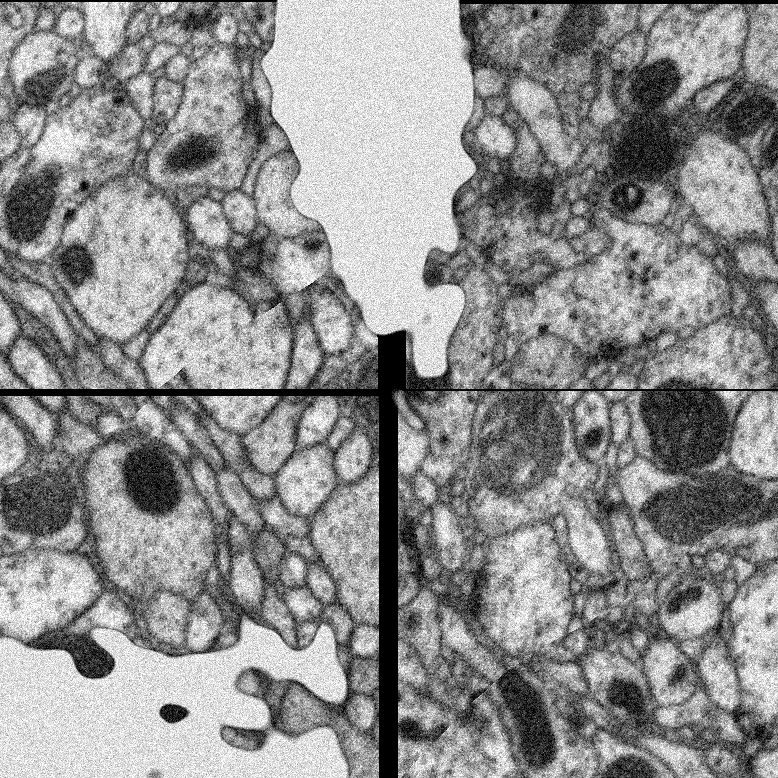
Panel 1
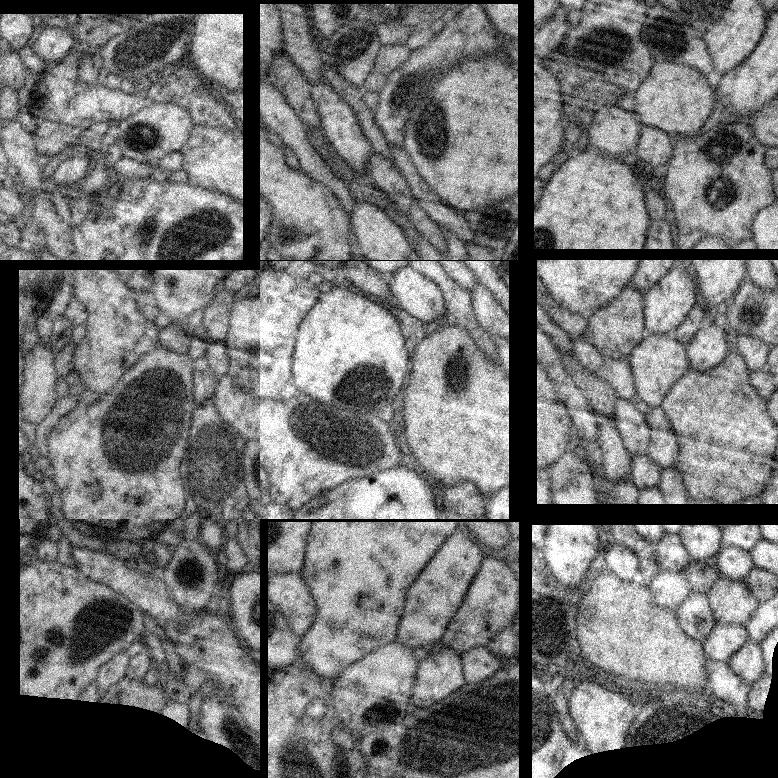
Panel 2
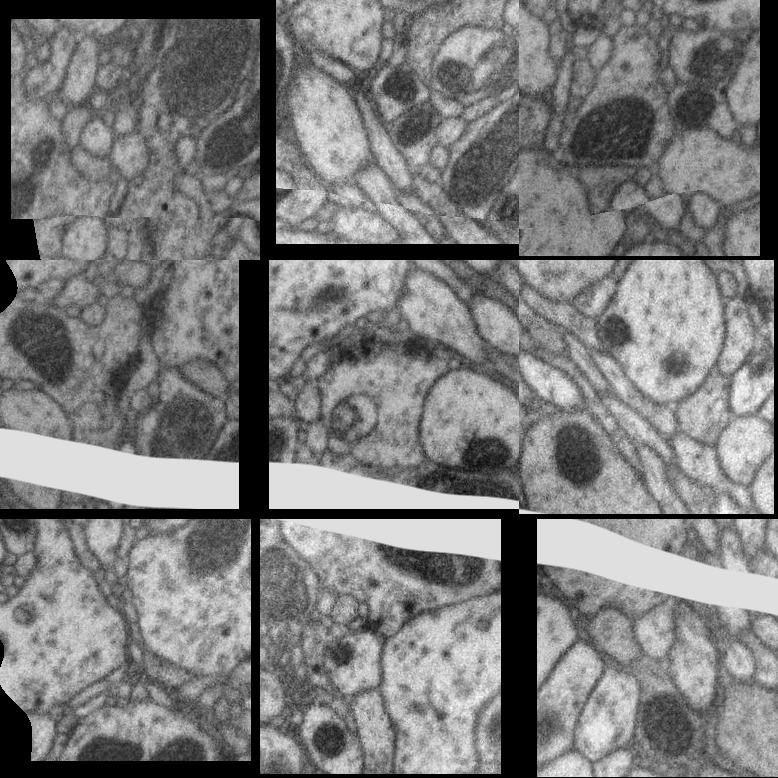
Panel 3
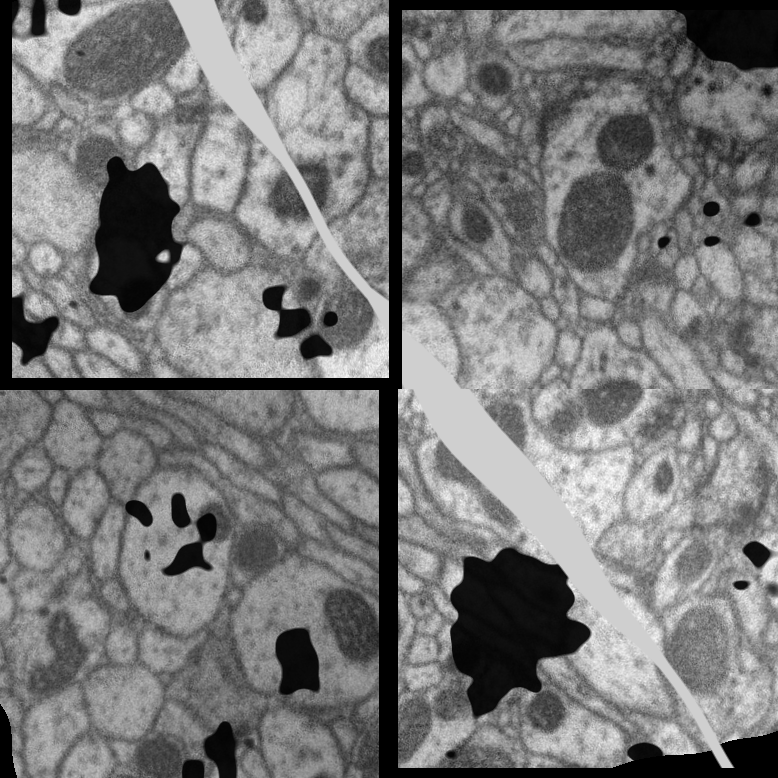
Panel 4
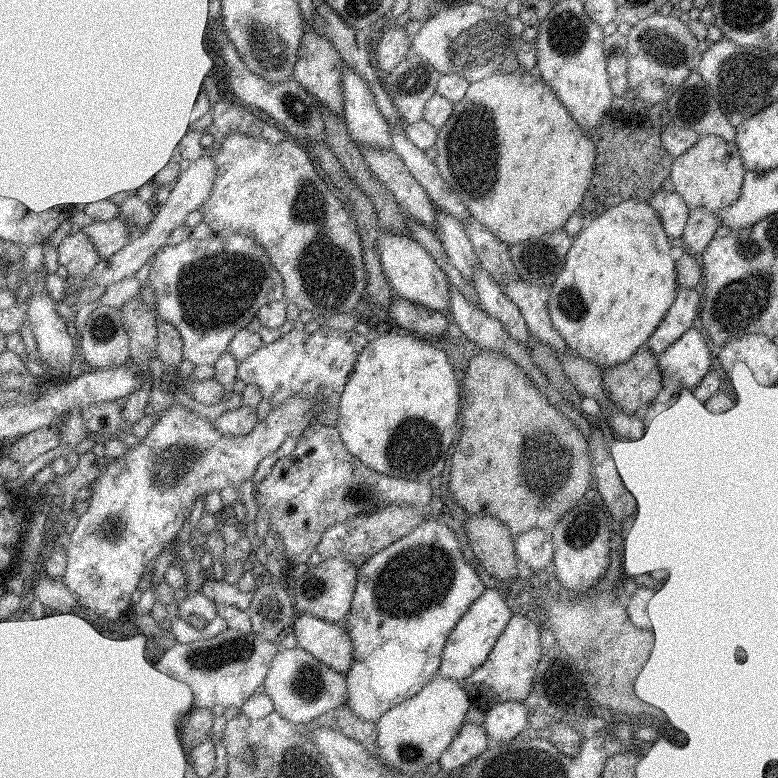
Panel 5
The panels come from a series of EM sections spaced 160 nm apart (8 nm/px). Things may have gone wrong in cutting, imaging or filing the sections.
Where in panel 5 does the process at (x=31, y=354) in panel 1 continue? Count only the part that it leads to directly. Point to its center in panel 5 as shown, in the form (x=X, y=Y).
(x=413, y=275)

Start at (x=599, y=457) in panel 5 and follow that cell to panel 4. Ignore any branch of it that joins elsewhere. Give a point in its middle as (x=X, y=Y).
(x=111, y=343)

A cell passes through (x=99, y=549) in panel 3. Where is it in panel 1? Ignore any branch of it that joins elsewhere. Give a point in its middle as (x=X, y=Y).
(x=450, y=543)

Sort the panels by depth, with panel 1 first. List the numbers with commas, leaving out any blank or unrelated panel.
1, 3, 2, 4, 5

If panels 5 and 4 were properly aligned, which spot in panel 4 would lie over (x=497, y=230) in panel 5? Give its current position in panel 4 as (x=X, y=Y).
(x=306, y=573)

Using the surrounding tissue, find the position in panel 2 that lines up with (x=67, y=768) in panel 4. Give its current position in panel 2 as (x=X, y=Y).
(x=750, y=53)

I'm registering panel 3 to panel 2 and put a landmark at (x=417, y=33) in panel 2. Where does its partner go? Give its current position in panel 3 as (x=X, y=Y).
(x=484, y=108)

